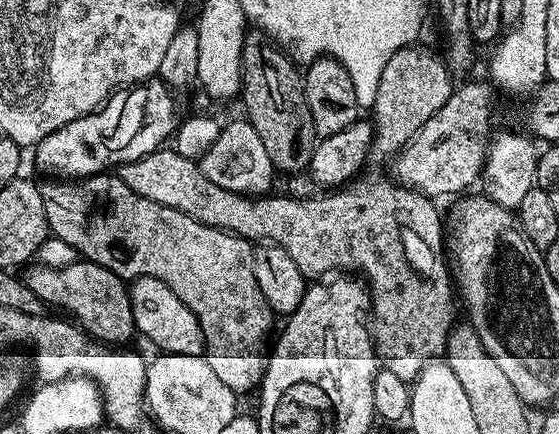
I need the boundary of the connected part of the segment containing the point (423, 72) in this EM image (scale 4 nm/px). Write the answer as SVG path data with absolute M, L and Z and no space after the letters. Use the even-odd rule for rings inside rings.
M415 48L397 51L393 59L385 63L385 71L381 71L381 83L377 87L373 106L374 144L381 152L390 155L398 154L420 127L437 111L441 111L453 92L453 73L446 60L431 49Z

